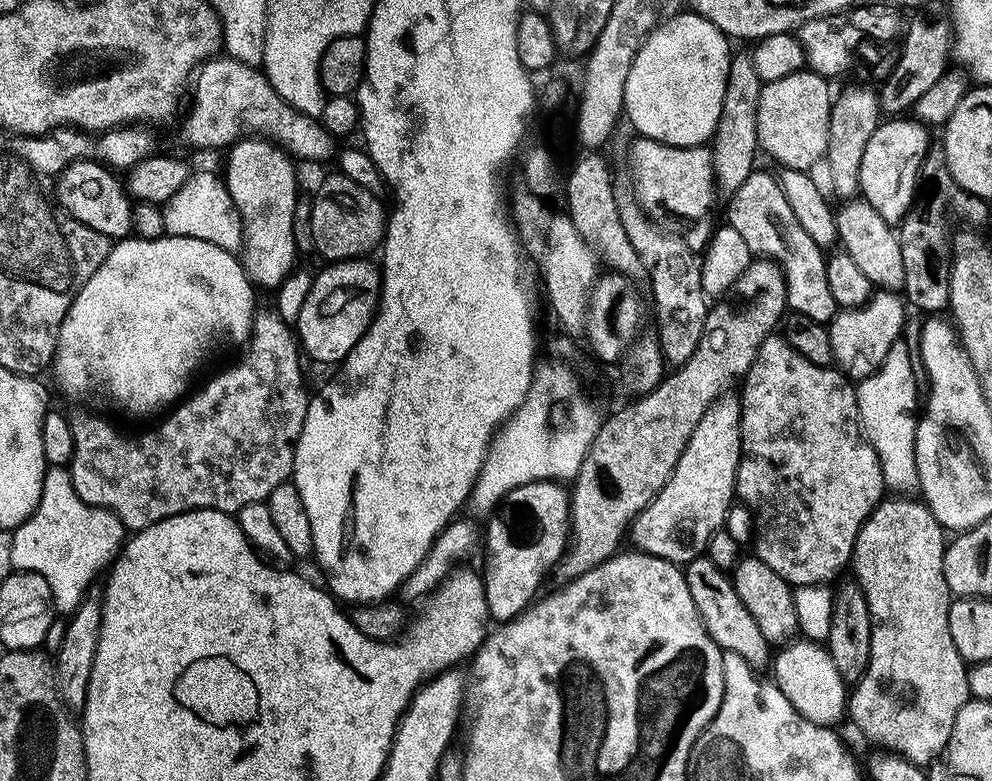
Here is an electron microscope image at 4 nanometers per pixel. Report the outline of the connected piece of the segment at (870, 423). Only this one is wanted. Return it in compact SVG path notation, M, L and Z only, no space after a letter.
M904 342L890 346L890 354L886 354L886 362L882 362L880 369L870 378L859 381L855 385L856 401L860 411L860 426L869 444L876 451L880 459L880 469L884 475L885 485L892 488L896 494L912 494L917 491L920 479L916 469L916 425L918 423L918 408L916 412L916 372L912 369L914 356L908 353Z

